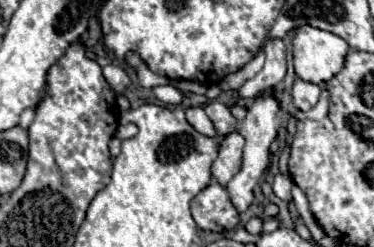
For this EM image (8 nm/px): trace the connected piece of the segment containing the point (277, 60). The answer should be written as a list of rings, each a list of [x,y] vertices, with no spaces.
[[[270,39],[264,47],[264,67],[260,73],[256,73],[252,79],[248,79],[240,89],[240,97],[258,97],[260,93],[272,89],[276,83],[280,83],[286,75],[286,55],[284,55],[284,43],[282,39]]]

